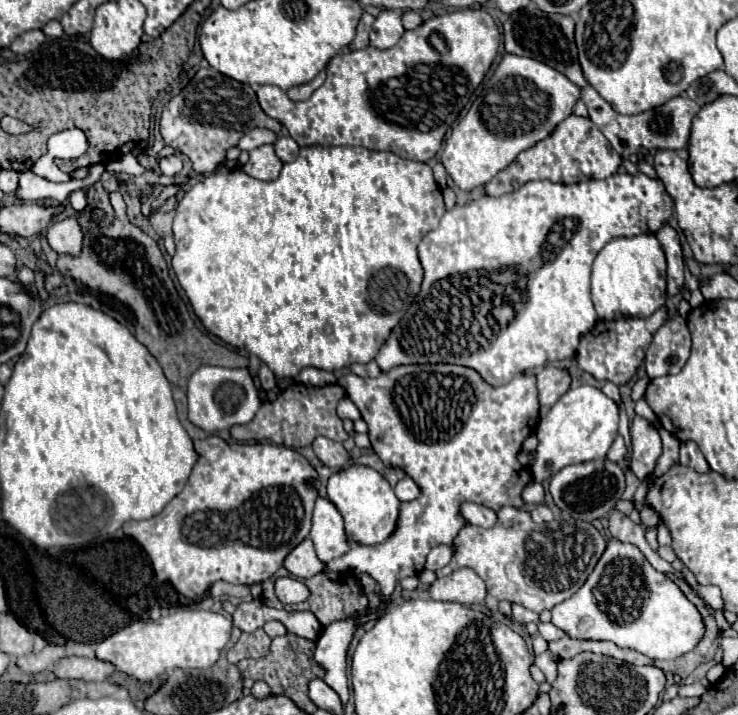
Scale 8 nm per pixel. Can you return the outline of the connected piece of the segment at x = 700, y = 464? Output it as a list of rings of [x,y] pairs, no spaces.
[[[687,440],[687,442],[681,442],[681,464],[687,464],[691,468],[695,468],[697,472],[707,472],[709,470],[709,464],[705,462],[699,446],[693,442],[693,440]]]

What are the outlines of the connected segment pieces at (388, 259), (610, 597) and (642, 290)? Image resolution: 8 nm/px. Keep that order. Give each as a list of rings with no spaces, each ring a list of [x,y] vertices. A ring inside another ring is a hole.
[[[305,146],[295,162],[283,164],[281,176],[277,180],[263,182],[251,178],[243,170],[231,170],[231,172],[213,172],[211,176],[205,176],[201,182],[197,182],[191,190],[187,190],[179,200],[173,218],[175,254],[171,266],[201,324],[211,334],[221,338],[225,344],[255,354],[273,370],[277,378],[295,378],[307,366],[333,372],[351,366],[355,362],[369,362],[377,356],[381,344],[389,338],[391,330],[395,328],[395,324],[399,324],[399,320],[409,310],[413,298],[419,292],[423,280],[423,268],[417,258],[417,244],[427,232],[439,226],[443,214],[445,214],[445,206],[443,206],[441,190],[435,184],[435,198],[433,198],[433,172],[423,162],[405,160],[393,152],[377,152],[367,148]]]
[[[611,540],[605,554],[597,562],[595,570],[587,578],[587,582],[571,596],[569,600],[557,604],[553,610],[553,624],[561,628],[567,636],[577,640],[609,640],[617,644],[619,648],[629,648],[635,652],[645,654],[651,660],[665,660],[665,658],[677,658],[687,654],[695,648],[695,644],[701,640],[705,628],[701,622],[701,616],[697,608],[685,598],[685,594],[679,590],[679,586],[669,580],[665,574],[657,572],[643,552],[625,542]]]
[[[653,234],[611,240],[593,262],[591,292],[601,320],[645,318],[659,310],[665,304],[665,254],[659,240]]]

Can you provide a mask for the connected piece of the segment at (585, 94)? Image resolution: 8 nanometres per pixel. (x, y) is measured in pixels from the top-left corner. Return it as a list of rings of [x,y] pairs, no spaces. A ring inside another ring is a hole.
[[[585,86],[585,90],[581,90],[581,100],[585,102],[585,106],[589,110],[589,118],[593,120],[593,124],[597,124],[597,128],[611,142],[613,150],[617,154],[621,154],[623,158],[629,158],[639,148],[645,148],[645,150],[651,150],[651,148],[655,148],[655,150],[681,150],[681,148],[687,148],[691,120],[699,112],[699,106],[691,98],[675,96],[669,102],[665,102],[663,106],[653,108],[649,112],[635,114],[635,116],[623,116],[623,114],[617,114],[611,108],[611,104],[607,104],[591,86]]]

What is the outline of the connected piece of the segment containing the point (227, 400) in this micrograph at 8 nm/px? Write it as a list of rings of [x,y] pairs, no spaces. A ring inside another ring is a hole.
[[[201,366],[189,378],[187,398],[189,398],[189,420],[207,434],[227,430],[235,424],[249,424],[261,406],[261,400],[253,386],[253,378],[249,376],[247,368],[233,370],[219,366]]]

